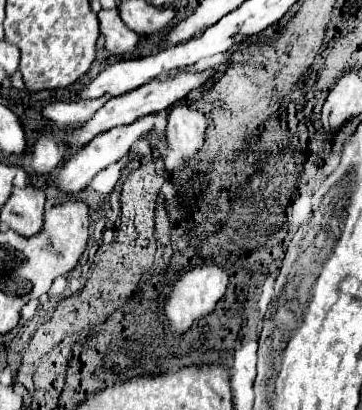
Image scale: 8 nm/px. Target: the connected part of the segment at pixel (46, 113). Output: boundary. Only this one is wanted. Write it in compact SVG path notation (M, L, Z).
M99 97L99 99L87 99L87 101L71 101L71 103L49 103L49 105L43 107L41 115L43 115L43 119L51 121L59 129L77 127L79 123L87 121L97 109L101 109L107 99L111 99L111 97Z

